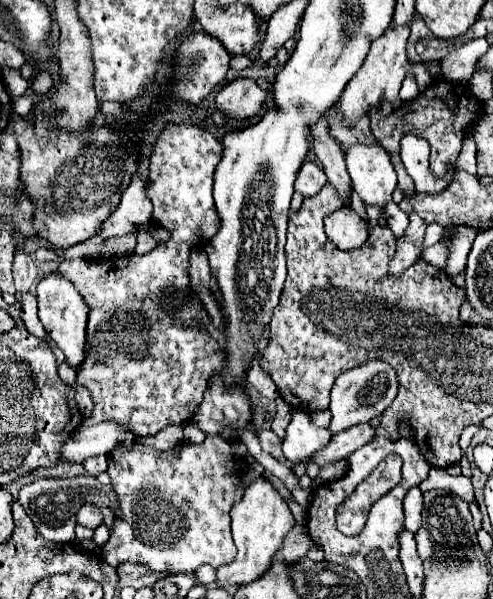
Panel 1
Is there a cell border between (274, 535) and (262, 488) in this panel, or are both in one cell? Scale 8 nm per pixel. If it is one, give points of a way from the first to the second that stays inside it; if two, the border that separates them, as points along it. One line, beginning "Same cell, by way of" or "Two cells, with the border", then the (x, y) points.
Same cell, by way of (278, 510)

